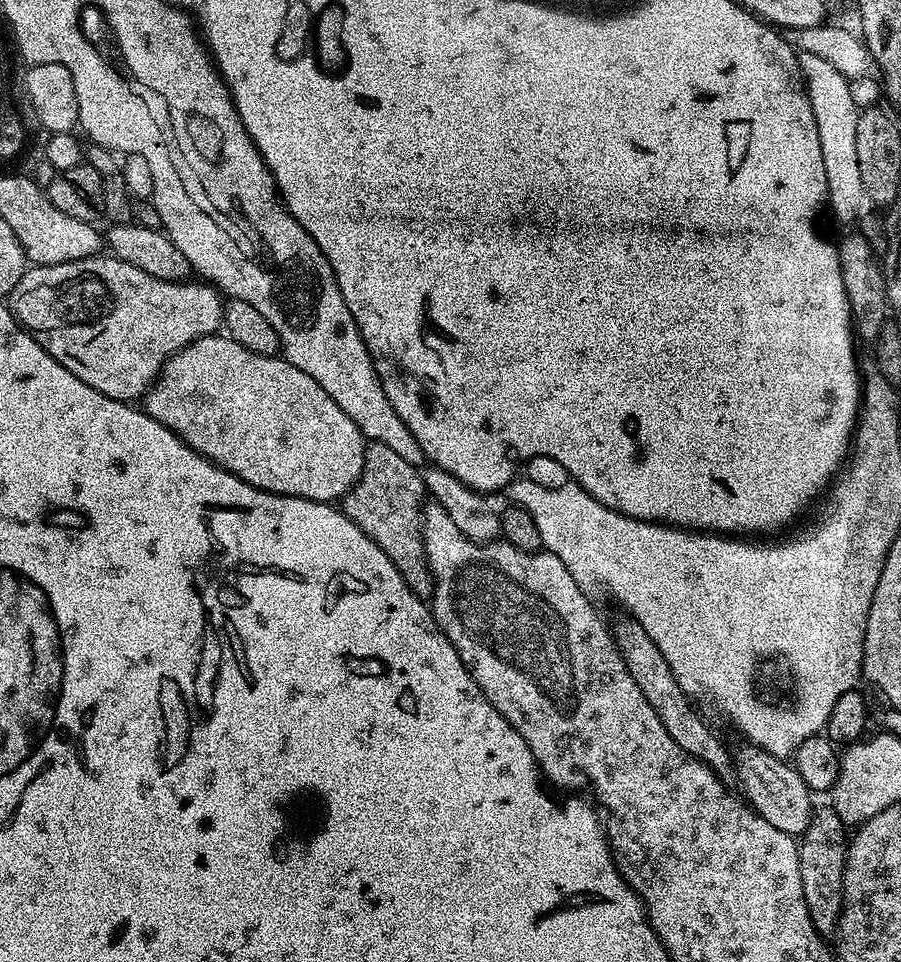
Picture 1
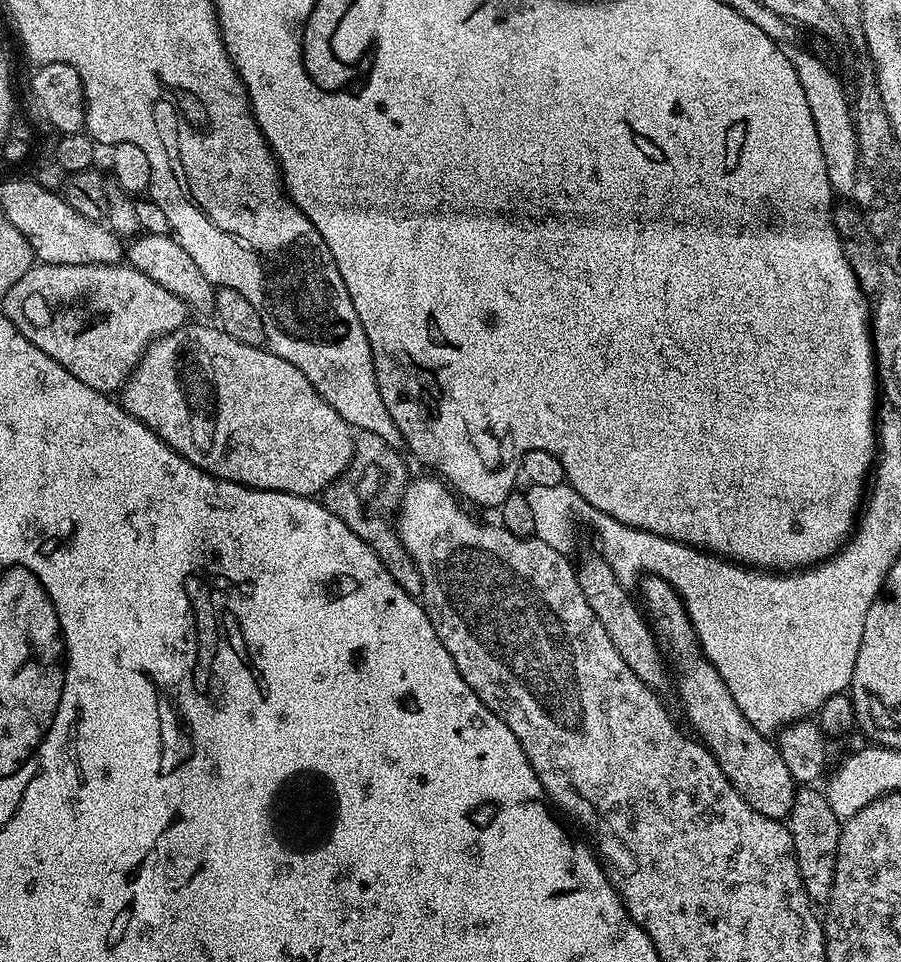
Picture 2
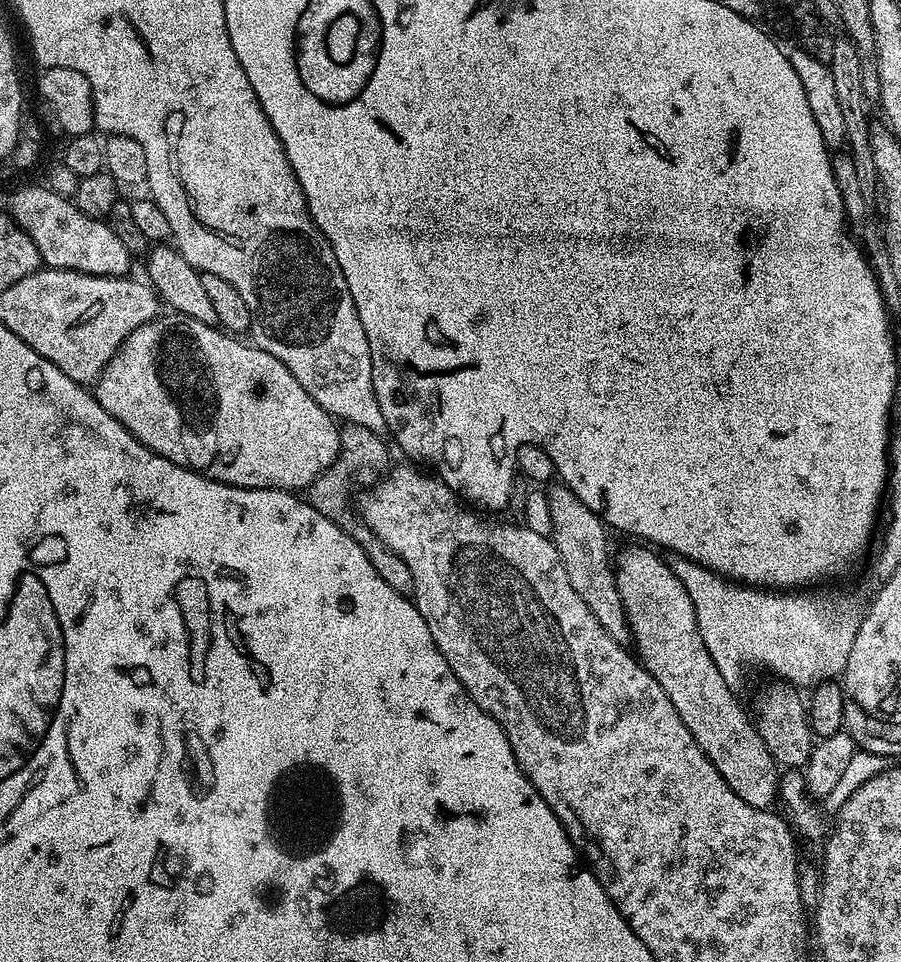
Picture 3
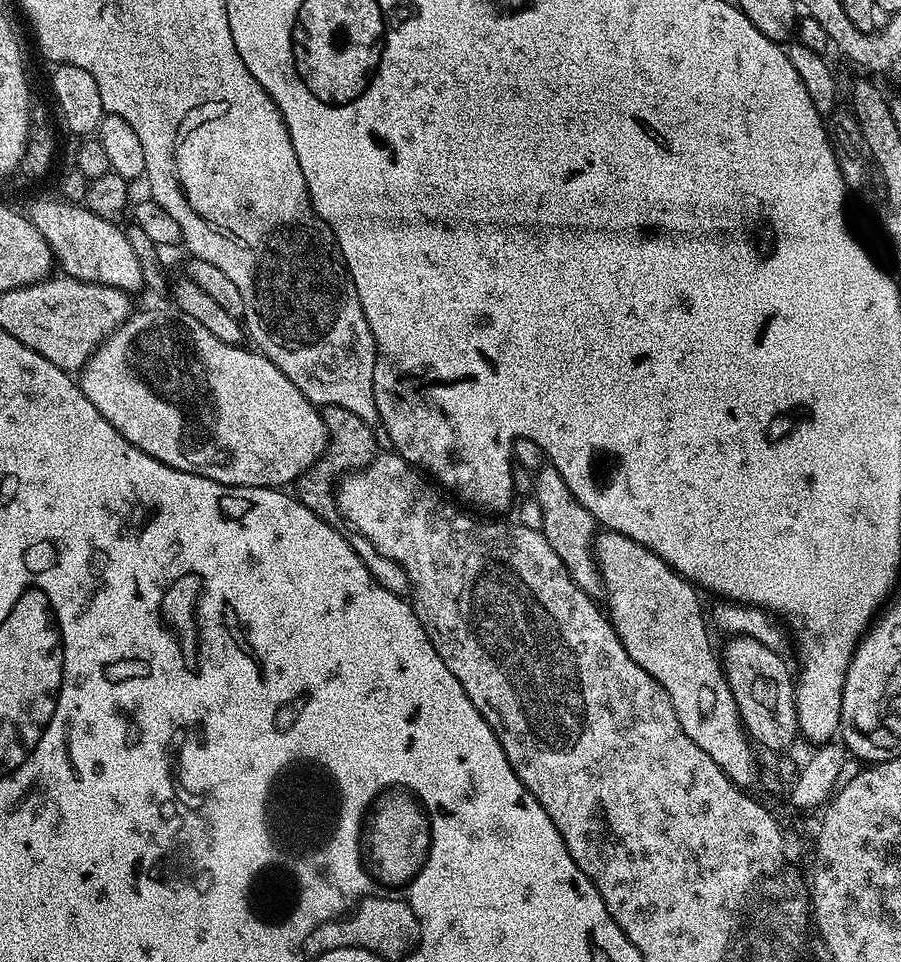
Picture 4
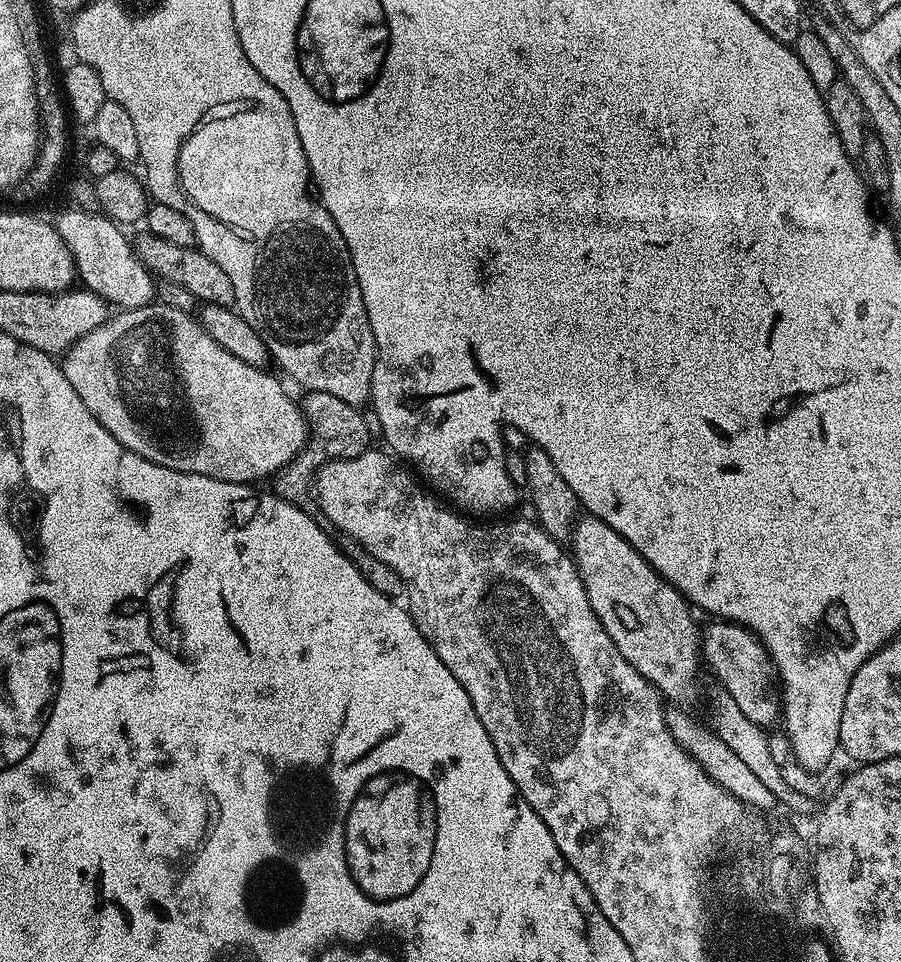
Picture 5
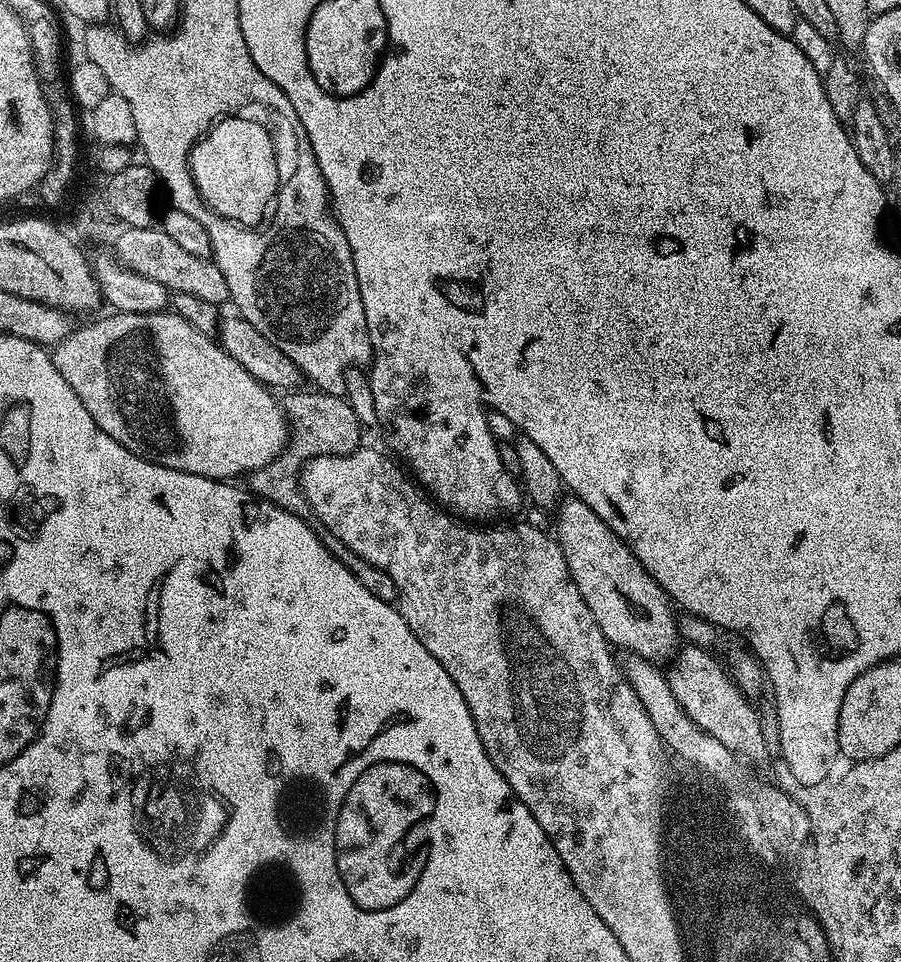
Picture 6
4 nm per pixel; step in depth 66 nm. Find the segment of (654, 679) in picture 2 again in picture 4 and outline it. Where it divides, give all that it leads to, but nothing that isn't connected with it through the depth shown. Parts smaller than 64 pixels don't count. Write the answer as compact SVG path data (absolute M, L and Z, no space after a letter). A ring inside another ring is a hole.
M551 464L544 465L535 473L532 498L538 502L539 528L543 536L562 559L578 588L592 599L599 599L603 595L603 584L592 553L592 541L595 540L598 522L591 509L585 507L583 501L570 490L567 477L561 475L560 469Z

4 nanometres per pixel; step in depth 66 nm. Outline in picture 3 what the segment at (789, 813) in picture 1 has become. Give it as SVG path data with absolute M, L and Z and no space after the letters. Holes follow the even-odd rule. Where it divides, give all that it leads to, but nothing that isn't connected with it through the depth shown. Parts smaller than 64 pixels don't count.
M649 547L624 548L620 557L615 557L614 569L618 594L621 595L622 606L628 619L631 639L634 641L634 652L645 670L650 673L666 690L666 698L674 702L674 710L678 710L678 718L686 722L686 730L698 742L698 746L710 758L714 770L722 774L726 786L755 808L765 810L777 803L781 769L776 760L766 750L766 742L758 734L753 717L740 705L737 693L728 685L726 678L722 678L722 670L714 666L714 658L710 658L710 650L706 650L706 642L702 642L702 634L698 630L698 618L694 614L694 602L690 602L690 594L686 594L686 586L674 574L671 563L662 560Z

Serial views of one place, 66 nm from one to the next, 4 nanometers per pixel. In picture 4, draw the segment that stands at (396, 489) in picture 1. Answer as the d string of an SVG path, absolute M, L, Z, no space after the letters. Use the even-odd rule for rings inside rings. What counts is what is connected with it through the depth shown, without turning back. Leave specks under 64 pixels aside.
M327 406L323 409L322 415L324 426L328 431L328 446L316 463L294 481L294 495L302 502L302 506L306 506L306 510L314 510L314 514L318 514L322 522L338 530L338 534L342 534L342 538L350 542L350 550L354 550L354 554L362 558L362 566L370 570L378 586L390 590L390 594L395 596L404 596L410 588L406 570L402 570L402 566L398 566L394 558L386 558L386 554L378 554L378 550L374 550L374 545L370 543L370 538L366 538L357 528L351 528L342 518L336 505L334 489L340 477L350 472L363 470L378 455L376 436L372 433L373 425L358 418L358 414L350 414L350 410L342 410L340 406Z

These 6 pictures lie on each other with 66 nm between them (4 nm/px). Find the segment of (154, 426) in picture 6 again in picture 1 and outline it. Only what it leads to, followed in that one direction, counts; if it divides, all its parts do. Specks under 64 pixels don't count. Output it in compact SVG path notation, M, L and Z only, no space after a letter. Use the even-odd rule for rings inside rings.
M227 334L199 336L185 348L173 352L164 361L160 375L156 377L152 387L144 393L142 408L150 418L162 422L162 426L166 426L178 438L185 440L198 454L202 454L207 460L213 460L219 468L225 468L227 472L232 472L238 478L242 478L242 482L260 488L263 492L273 492L279 496L297 496L303 500L317 500L319 504L326 504L339 501L344 497L362 474L366 441L360 432L360 427L354 422L354 418L350 418L350 414L346 414L346 410L342 410L342 406L338 406L338 402L334 402L334 398L330 398L330 394L326 394L326 390L322 390L322 386L318 386L314 378L310 378L310 374L298 370L298 366L294 366L283 358L277 358L275 355L263 356L252 353Z

